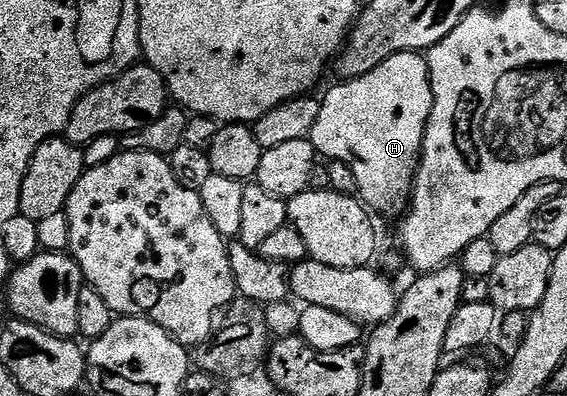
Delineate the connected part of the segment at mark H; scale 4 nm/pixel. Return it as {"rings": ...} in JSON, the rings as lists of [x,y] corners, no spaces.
{"rings":[[[399,51],[381,61],[377,69],[369,69],[369,73],[361,77],[336,84],[328,89],[327,96],[322,96],[317,125],[313,125],[309,136],[311,144],[322,158],[324,155],[324,160],[341,161],[353,169],[353,177],[357,177],[358,198],[368,212],[384,215],[387,219],[402,216],[411,201],[415,172],[419,170],[419,157],[423,153],[423,134],[433,109],[431,74],[426,58],[417,51]]]}

